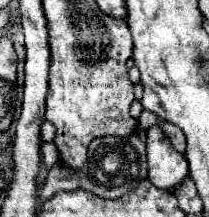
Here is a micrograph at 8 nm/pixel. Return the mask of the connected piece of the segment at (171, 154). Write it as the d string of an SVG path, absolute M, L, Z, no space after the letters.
M160 124L148 128L148 178L154 186L162 190L172 190L188 176L188 164L184 154L176 152L168 136L162 132Z

